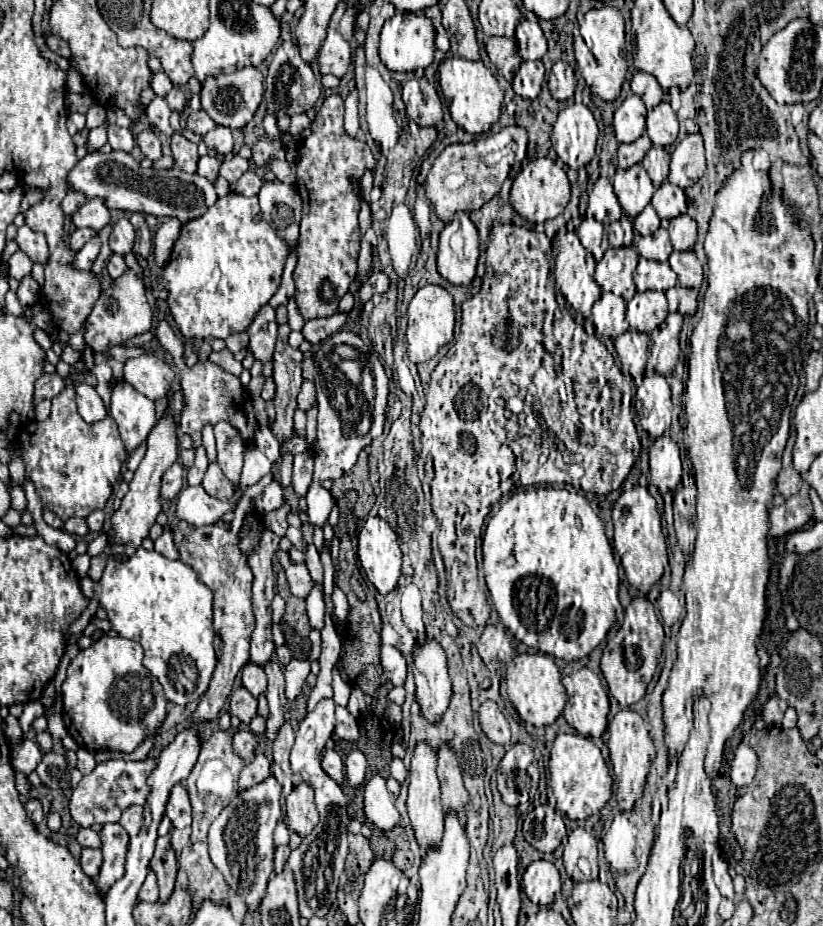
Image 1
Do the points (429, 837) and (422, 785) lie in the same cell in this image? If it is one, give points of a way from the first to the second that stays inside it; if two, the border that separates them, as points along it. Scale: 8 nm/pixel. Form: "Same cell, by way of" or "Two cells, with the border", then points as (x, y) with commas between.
Same cell, by way of (421, 811)

